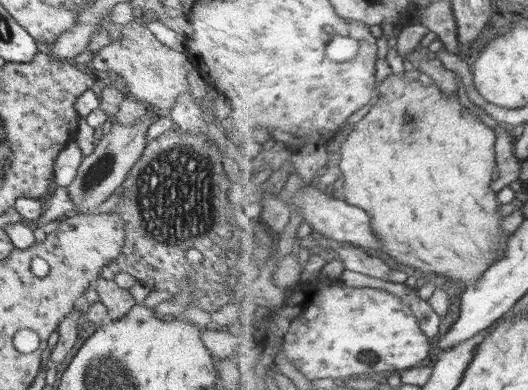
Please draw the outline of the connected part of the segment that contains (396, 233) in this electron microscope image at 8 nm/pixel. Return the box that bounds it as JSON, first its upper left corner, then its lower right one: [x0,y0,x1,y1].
[339,73,510,288]

